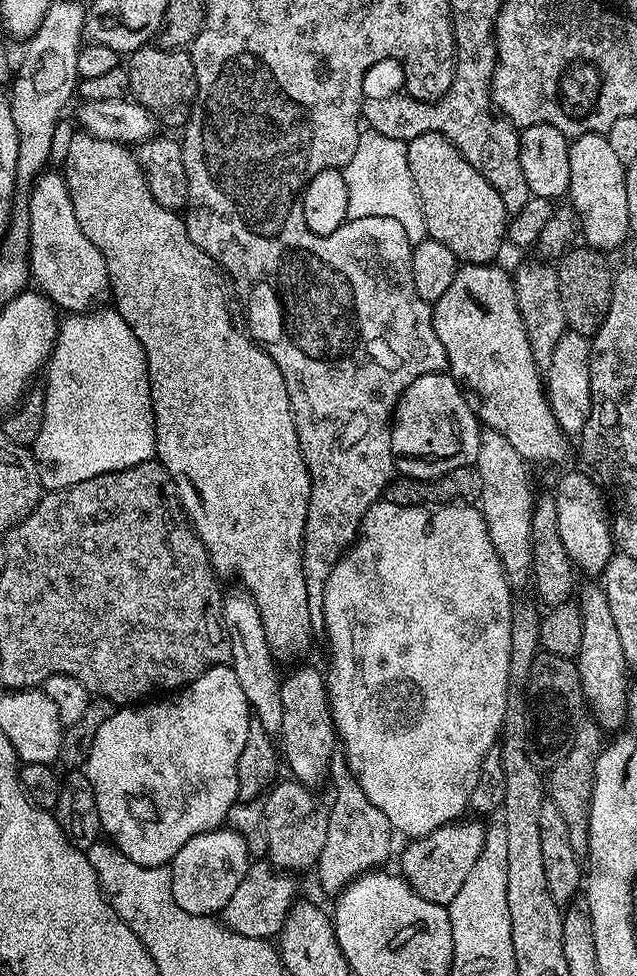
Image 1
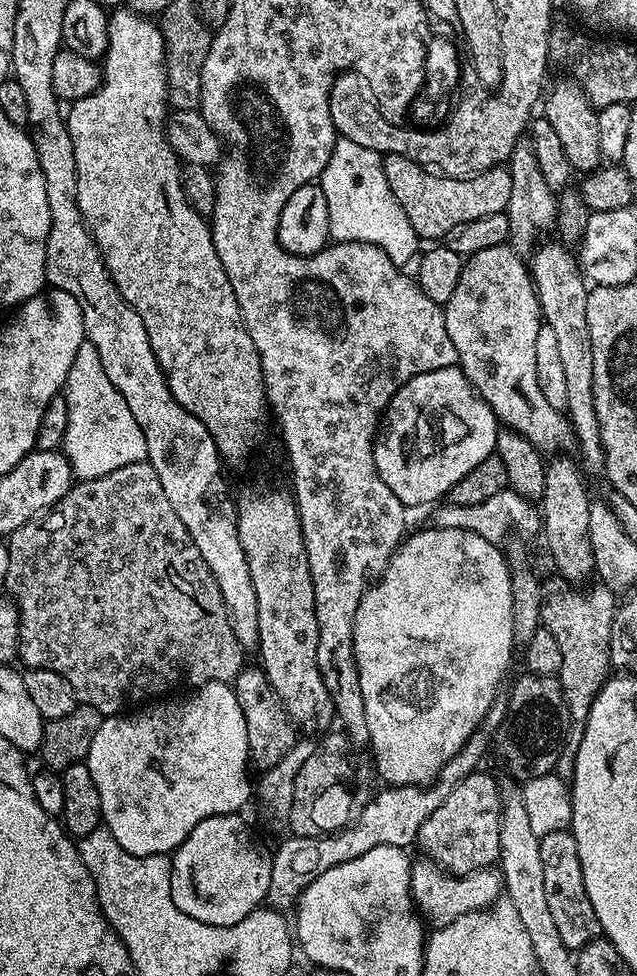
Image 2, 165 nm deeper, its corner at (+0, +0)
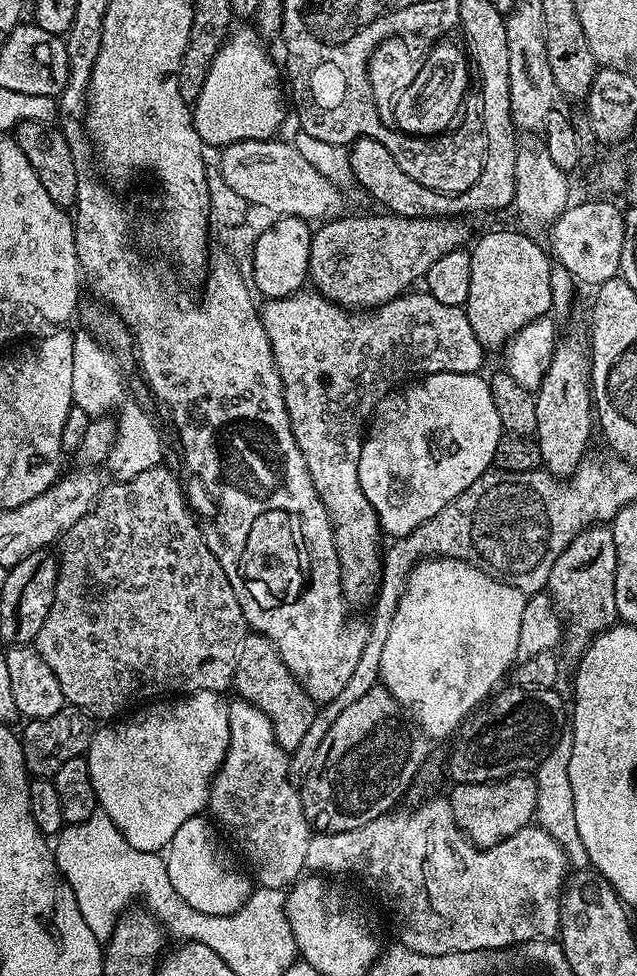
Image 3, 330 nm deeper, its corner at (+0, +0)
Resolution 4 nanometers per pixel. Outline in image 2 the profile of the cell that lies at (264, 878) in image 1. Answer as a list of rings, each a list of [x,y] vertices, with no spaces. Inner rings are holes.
[[[501,694],[494,698],[490,710],[486,714],[483,722],[476,727],[476,732],[442,766],[442,770],[431,784],[424,786],[395,786],[381,787],[381,792],[357,811],[353,821],[346,828],[341,828],[338,832],[330,832],[322,836],[298,836],[289,835],[289,840],[281,842],[271,853],[273,862],[273,873],[270,876],[269,892],[266,897],[267,903],[277,910],[288,910],[292,903],[299,901],[304,895],[306,886],[314,882],[326,870],[338,866],[342,862],[350,862],[350,858],[358,858],[358,854],[366,854],[366,850],[374,850],[374,846],[398,846],[408,850],[417,843],[422,822],[446,802],[450,790],[458,786],[469,776],[471,772],[477,771],[481,767],[480,759],[484,756],[484,751],[488,748],[488,743],[492,740],[495,732],[501,731],[504,723],[504,715],[508,713],[507,695]]]

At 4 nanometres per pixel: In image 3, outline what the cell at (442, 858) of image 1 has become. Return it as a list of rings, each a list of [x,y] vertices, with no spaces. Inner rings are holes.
[[[531,775],[509,776],[507,780],[494,780],[486,784],[457,784],[451,790],[453,791],[452,796],[447,797],[447,802],[452,807],[454,822],[457,828],[478,848],[494,846],[533,823],[538,802],[538,790],[535,779]]]

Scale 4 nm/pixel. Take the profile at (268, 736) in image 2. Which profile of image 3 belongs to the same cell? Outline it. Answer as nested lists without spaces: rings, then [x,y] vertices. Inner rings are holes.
[[[249,634],[246,642],[242,642],[232,688],[239,699],[258,706],[258,710],[270,718],[274,726],[274,738],[278,738],[278,744],[289,754],[298,746],[298,742],[302,742],[306,730],[310,730],[310,722],[314,722],[316,717],[316,701],[292,677],[274,645],[259,634]]]

